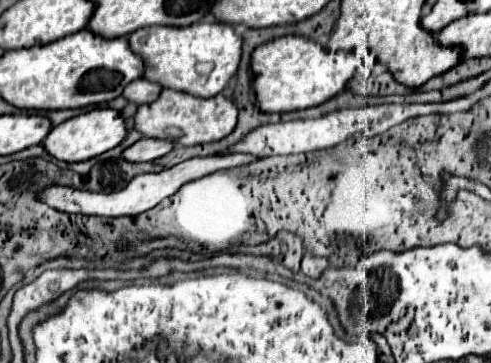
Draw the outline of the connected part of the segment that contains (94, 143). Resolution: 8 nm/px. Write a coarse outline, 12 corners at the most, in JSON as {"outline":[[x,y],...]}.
{"outline":[[117,110],[73,116],[43,140],[57,160],[83,162],[127,136]]}

